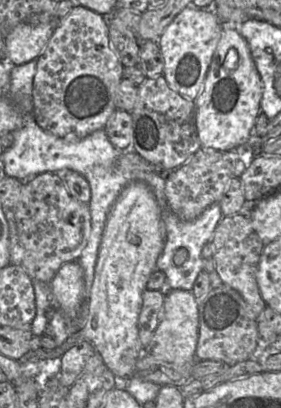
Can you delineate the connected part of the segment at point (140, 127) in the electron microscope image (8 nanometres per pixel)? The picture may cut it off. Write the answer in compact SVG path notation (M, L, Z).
M163 75L146 78L138 87L137 103L131 116L132 144L136 153L165 172L180 167L201 148L195 123L195 102L173 91Z

